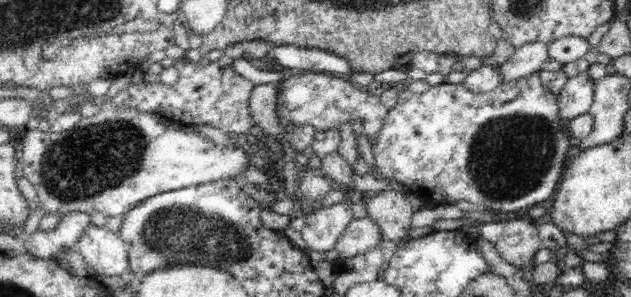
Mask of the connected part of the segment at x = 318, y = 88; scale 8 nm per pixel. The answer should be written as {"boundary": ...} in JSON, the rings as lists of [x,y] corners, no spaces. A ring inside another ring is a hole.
{"boundary":[[[293,72],[290,73],[289,78],[282,80],[282,82],[280,81],[276,86],[278,86],[278,98],[273,117],[274,120],[278,120],[282,125],[287,124],[290,129],[295,126],[302,126],[302,124],[310,124],[315,131],[338,130],[340,124],[348,124],[348,122],[353,123],[356,120],[361,120],[366,126],[363,134],[366,135],[366,140],[372,145],[376,142],[376,136],[382,130],[382,122],[384,122],[384,118],[389,111],[380,101],[378,92],[362,89],[343,76],[334,76],[333,74],[326,73]]]}

